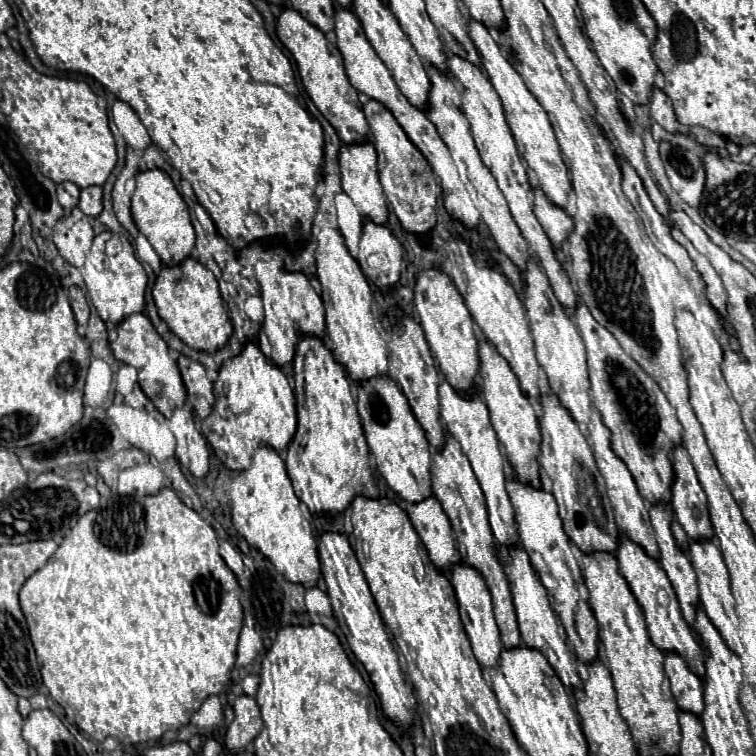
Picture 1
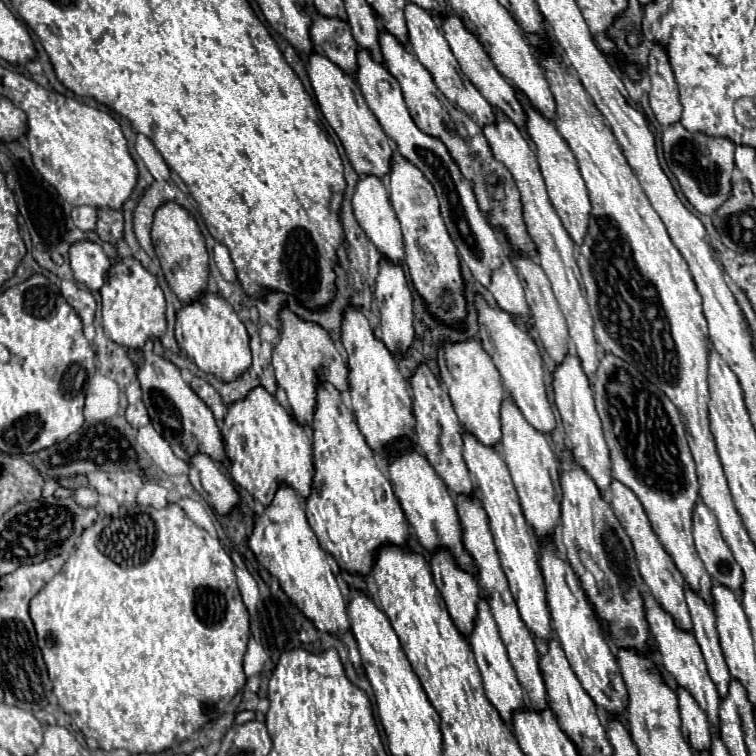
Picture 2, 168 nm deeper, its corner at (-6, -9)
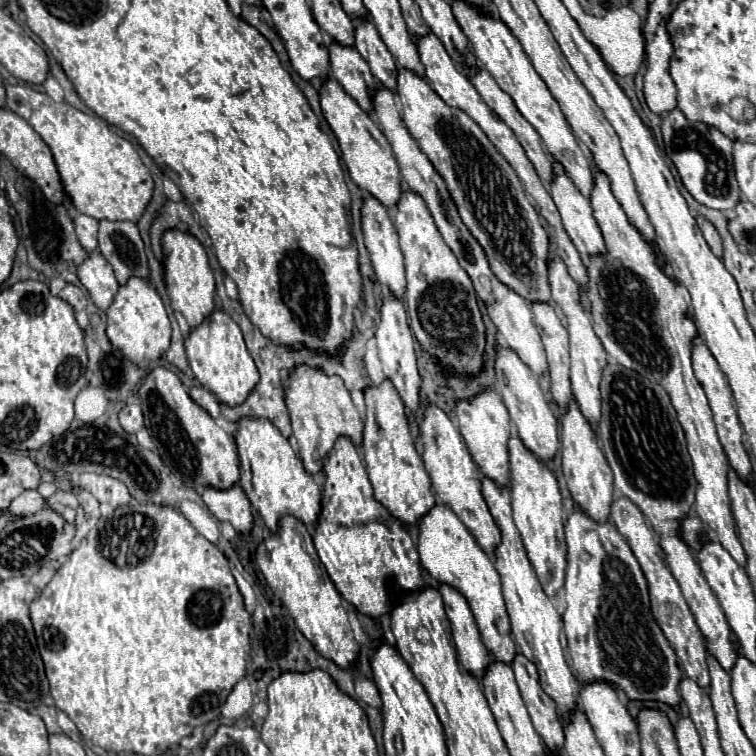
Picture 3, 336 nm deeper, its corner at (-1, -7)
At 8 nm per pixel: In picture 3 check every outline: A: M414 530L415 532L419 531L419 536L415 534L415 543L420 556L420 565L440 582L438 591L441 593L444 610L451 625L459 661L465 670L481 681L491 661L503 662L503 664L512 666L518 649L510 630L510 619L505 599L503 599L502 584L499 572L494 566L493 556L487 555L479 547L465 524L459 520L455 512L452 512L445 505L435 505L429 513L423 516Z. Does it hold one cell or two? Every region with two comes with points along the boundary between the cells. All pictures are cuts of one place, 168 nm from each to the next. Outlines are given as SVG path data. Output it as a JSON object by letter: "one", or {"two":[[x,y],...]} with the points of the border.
{"A":{"two":[[440,584],[447,583],[464,598],[475,620],[481,641],[492,660]]}}

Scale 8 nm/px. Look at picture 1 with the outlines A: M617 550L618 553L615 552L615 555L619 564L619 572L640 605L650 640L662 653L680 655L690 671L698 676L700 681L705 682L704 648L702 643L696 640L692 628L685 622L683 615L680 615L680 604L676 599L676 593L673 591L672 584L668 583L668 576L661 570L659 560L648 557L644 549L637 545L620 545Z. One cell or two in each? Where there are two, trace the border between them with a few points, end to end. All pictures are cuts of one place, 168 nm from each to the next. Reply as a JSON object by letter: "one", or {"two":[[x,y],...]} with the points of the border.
{"A":"one"}

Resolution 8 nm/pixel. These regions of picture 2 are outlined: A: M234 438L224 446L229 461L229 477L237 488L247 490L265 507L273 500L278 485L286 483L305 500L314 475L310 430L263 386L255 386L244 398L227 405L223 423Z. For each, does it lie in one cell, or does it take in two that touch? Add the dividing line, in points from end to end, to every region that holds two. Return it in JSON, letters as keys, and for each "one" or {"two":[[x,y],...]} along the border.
{"A":"one"}

